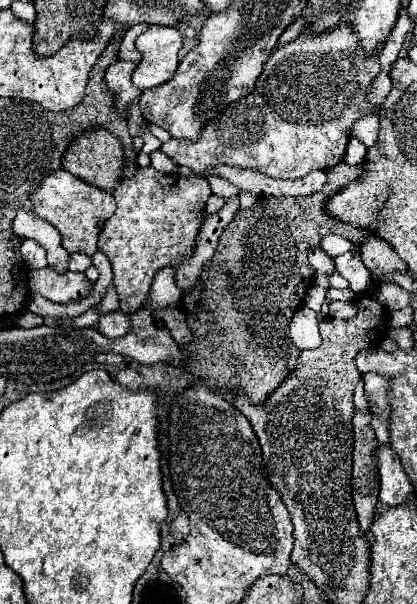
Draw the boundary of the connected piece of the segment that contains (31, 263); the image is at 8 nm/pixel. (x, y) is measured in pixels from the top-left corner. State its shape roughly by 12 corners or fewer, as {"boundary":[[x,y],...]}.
{"boundary":[[35,240],[23,242],[29,270],[47,266],[47,250]]}

